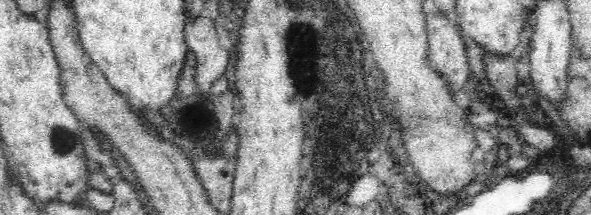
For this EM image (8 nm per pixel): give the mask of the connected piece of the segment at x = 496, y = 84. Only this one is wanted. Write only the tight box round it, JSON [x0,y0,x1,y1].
[483,22,532,116]

